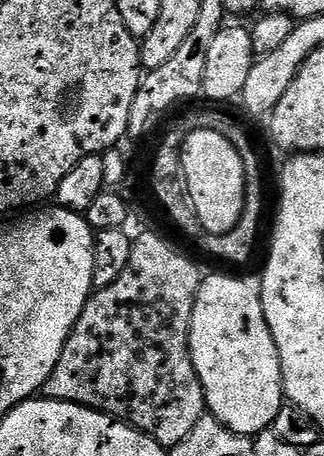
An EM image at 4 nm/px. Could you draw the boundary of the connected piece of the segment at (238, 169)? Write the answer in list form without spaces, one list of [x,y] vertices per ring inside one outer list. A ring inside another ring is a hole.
[[[198,128],[181,145],[180,159],[189,183],[192,214],[199,223],[199,230],[204,235],[230,233],[230,229],[238,225],[238,217],[242,217],[244,194],[248,188],[240,148],[228,140],[225,132]]]

